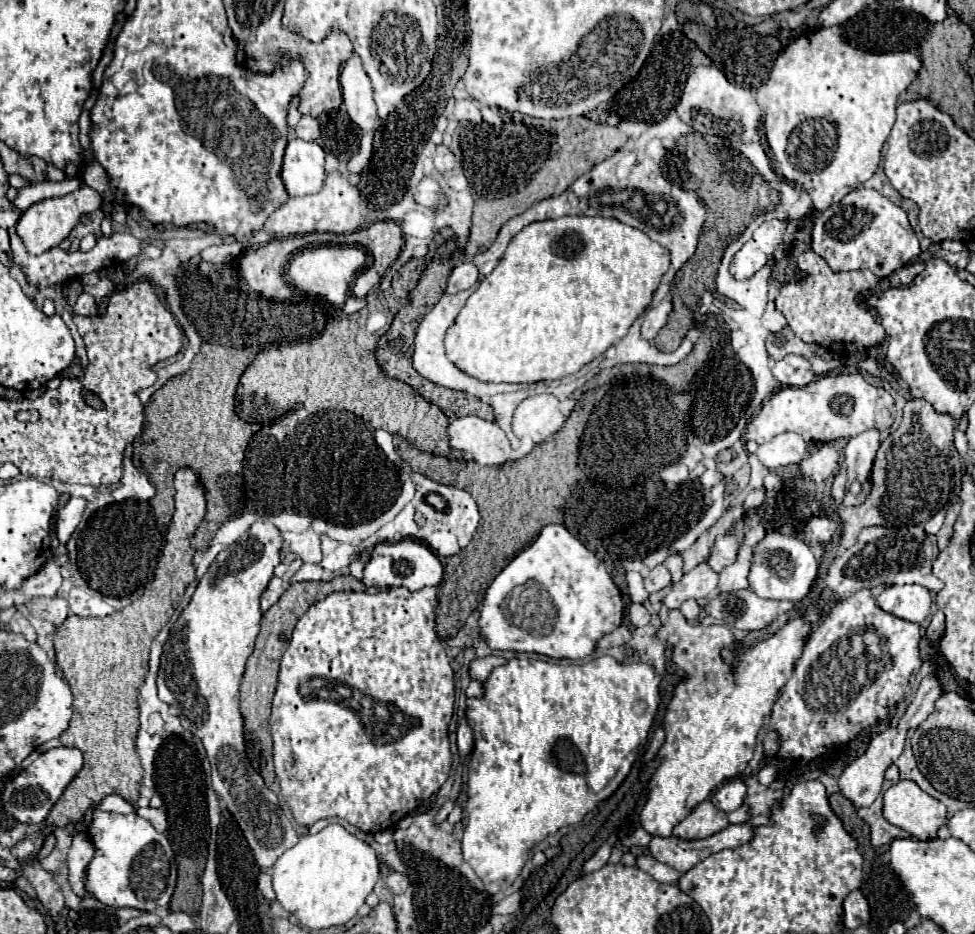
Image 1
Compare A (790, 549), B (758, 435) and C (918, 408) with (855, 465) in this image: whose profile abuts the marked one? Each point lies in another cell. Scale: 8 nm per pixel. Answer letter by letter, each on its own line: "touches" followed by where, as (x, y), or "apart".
A: apart
B: touches (865, 430)
C: touches (868, 481)

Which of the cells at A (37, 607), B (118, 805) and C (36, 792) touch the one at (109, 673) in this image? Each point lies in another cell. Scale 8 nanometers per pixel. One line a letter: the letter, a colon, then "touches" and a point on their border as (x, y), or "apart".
A: touches (63, 621)
B: touches (119, 795)
C: touches (73, 778)

